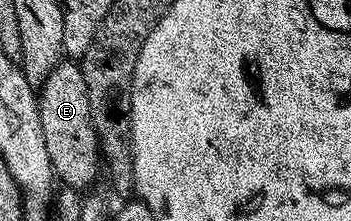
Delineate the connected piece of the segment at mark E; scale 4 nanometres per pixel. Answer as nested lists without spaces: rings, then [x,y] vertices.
[[[64,59],[60,61],[53,71],[38,86],[39,114],[41,115],[41,131],[45,131],[45,147],[49,150],[51,166],[55,168],[56,178],[63,181],[71,189],[87,189],[101,175],[101,154],[99,152],[99,137],[95,134],[95,128],[91,122],[91,108],[89,107],[89,95],[85,87],[85,75],[82,68],[74,60]]]

